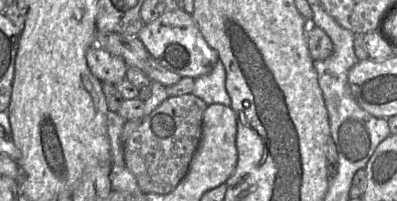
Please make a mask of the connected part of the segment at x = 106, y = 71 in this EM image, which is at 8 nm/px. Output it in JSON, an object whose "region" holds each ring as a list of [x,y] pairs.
{"region":[[[95,44],[87,50],[86,60],[91,73],[101,82],[116,85],[126,78],[128,66],[125,61]]]}

